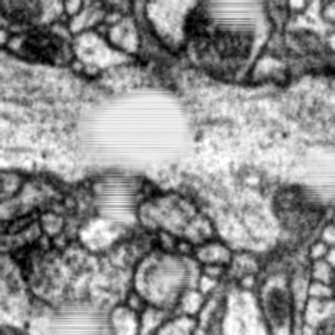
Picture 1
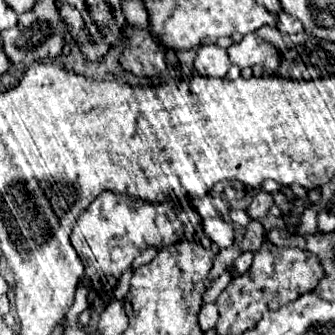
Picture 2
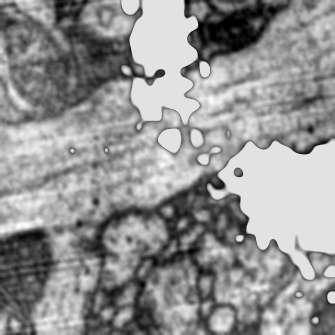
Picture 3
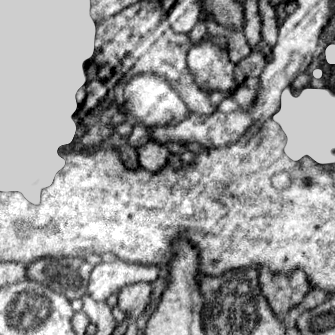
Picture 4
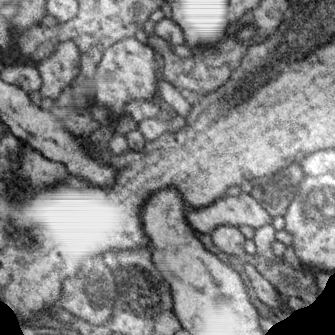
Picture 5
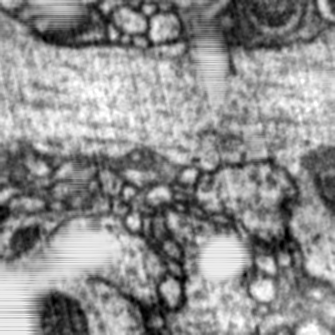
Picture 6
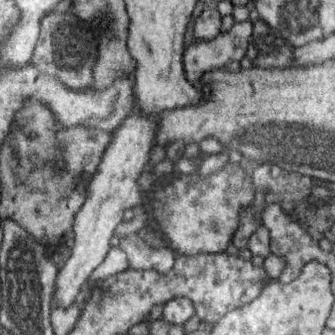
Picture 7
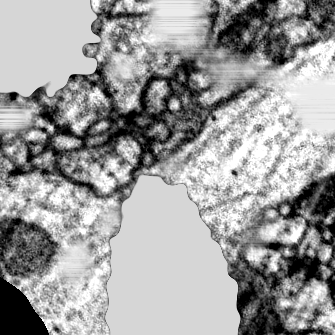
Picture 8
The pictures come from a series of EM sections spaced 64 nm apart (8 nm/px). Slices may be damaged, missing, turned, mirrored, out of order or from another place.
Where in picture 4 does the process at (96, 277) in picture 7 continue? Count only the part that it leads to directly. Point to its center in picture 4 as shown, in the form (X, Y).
(253, 65)

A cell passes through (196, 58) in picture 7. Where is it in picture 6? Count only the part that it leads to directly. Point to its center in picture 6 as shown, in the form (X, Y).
(126, 19)

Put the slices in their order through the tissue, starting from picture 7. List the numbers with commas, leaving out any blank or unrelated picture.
7, 5, 4, 1, 8, 3, 6, 2

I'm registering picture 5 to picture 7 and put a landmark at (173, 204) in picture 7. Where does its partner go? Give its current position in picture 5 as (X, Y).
(109, 100)

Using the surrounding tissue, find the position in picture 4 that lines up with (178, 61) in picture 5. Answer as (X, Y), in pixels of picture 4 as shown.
(103, 114)

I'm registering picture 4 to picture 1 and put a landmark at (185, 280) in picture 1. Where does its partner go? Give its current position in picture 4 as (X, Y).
(235, 69)

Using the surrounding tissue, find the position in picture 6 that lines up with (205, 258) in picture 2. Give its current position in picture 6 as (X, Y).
(170, 223)

